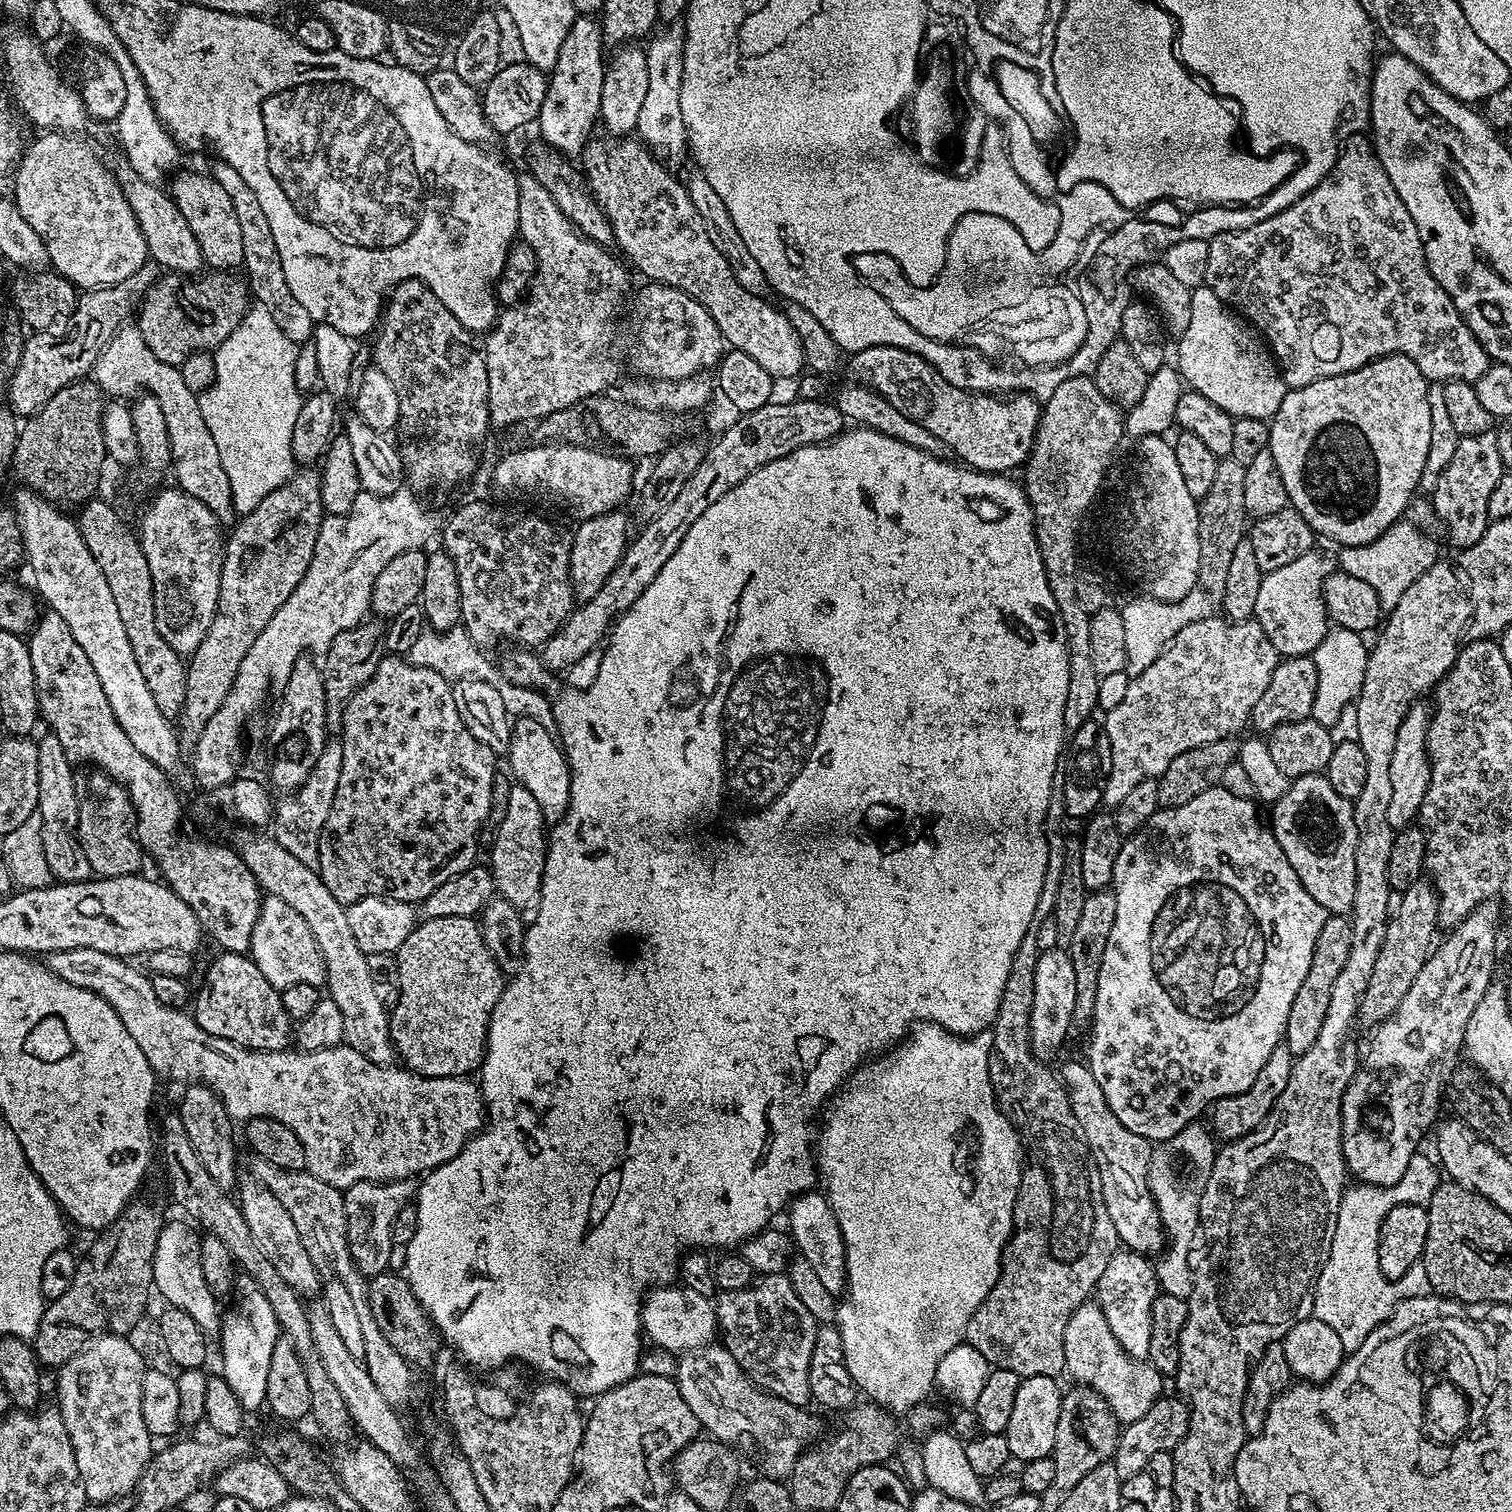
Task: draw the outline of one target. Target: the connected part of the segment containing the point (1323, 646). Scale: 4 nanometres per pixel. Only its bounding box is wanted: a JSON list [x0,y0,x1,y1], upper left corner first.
[1310,626,1370,726]

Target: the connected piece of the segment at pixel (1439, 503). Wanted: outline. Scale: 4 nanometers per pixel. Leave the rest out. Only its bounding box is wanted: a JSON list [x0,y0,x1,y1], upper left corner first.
[1430,431,1504,549]

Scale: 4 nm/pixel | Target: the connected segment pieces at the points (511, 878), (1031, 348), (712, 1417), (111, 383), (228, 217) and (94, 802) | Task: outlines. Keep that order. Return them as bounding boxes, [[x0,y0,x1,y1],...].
[[490,786,546,910],[851,213,1088,366],[674,1342,819,1482],[94,326,234,521],[170,172,244,270],[76,770,146,877]]

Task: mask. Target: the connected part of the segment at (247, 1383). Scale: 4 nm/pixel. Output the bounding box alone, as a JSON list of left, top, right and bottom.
[218,1279,282,1410]

